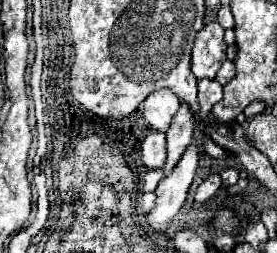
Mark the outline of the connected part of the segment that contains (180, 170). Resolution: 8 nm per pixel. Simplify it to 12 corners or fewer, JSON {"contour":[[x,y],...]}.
{"contour":[[192,143],[156,189],[146,217],[154,233],[168,233],[198,165]]}

